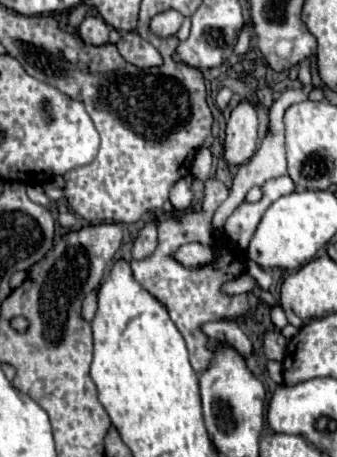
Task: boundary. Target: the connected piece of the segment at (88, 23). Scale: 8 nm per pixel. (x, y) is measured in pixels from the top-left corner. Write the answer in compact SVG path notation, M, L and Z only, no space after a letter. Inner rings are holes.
M87 16L79 26L79 36L85 44L103 46L109 40L109 26L99 16Z

